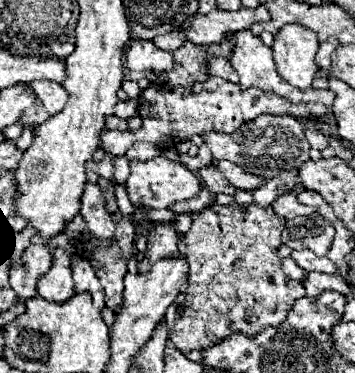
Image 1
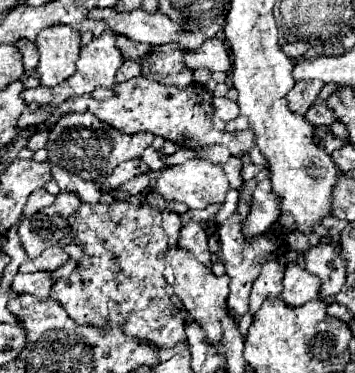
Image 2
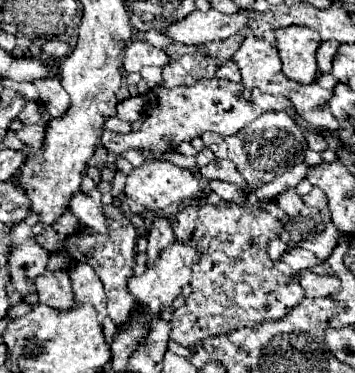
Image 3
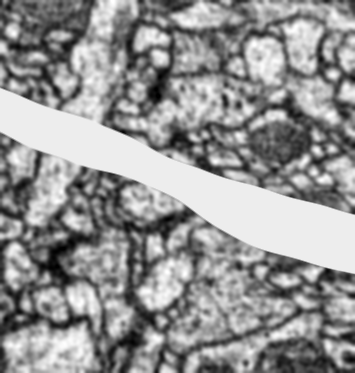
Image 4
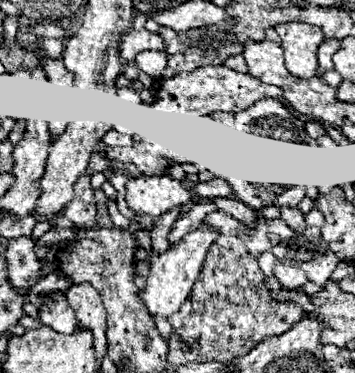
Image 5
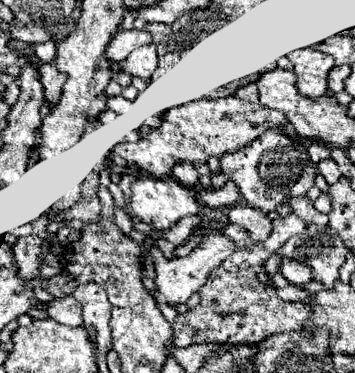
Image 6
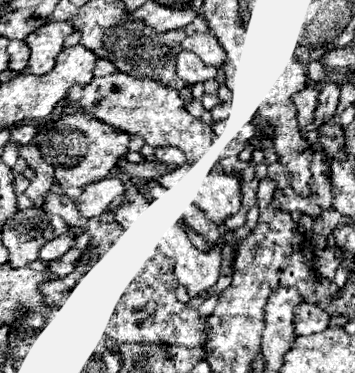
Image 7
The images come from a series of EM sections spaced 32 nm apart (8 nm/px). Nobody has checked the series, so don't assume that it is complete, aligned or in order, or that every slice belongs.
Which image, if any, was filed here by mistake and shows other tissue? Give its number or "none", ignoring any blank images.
none

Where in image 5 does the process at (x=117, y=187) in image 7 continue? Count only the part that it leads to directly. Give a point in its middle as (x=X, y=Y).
(x=238, y=209)

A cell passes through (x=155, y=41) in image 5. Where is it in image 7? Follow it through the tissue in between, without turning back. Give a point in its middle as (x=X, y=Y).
(x=207, y=47)

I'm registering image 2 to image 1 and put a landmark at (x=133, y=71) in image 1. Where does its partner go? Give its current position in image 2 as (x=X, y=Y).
(x=221, y=71)

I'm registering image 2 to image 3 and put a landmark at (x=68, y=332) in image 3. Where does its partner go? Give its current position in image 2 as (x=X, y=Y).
(x=286, y=332)

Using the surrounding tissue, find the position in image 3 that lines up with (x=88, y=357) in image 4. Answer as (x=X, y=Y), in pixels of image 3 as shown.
(x=93, y=347)

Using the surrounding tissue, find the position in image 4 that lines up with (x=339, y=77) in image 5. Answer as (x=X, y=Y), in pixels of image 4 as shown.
(x=343, y=73)

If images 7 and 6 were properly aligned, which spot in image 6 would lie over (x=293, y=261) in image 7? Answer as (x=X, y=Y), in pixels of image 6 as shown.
(x=81, y=264)

